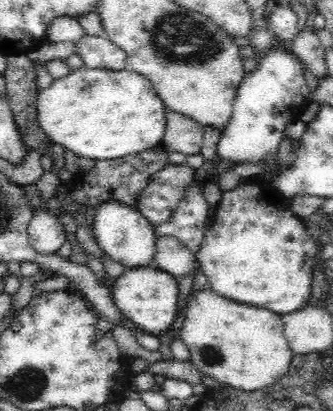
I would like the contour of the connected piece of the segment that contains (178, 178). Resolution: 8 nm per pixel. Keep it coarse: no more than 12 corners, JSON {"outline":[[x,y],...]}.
{"outline":[[187,163],[151,175],[135,208],[151,225],[167,224],[195,185]]}

